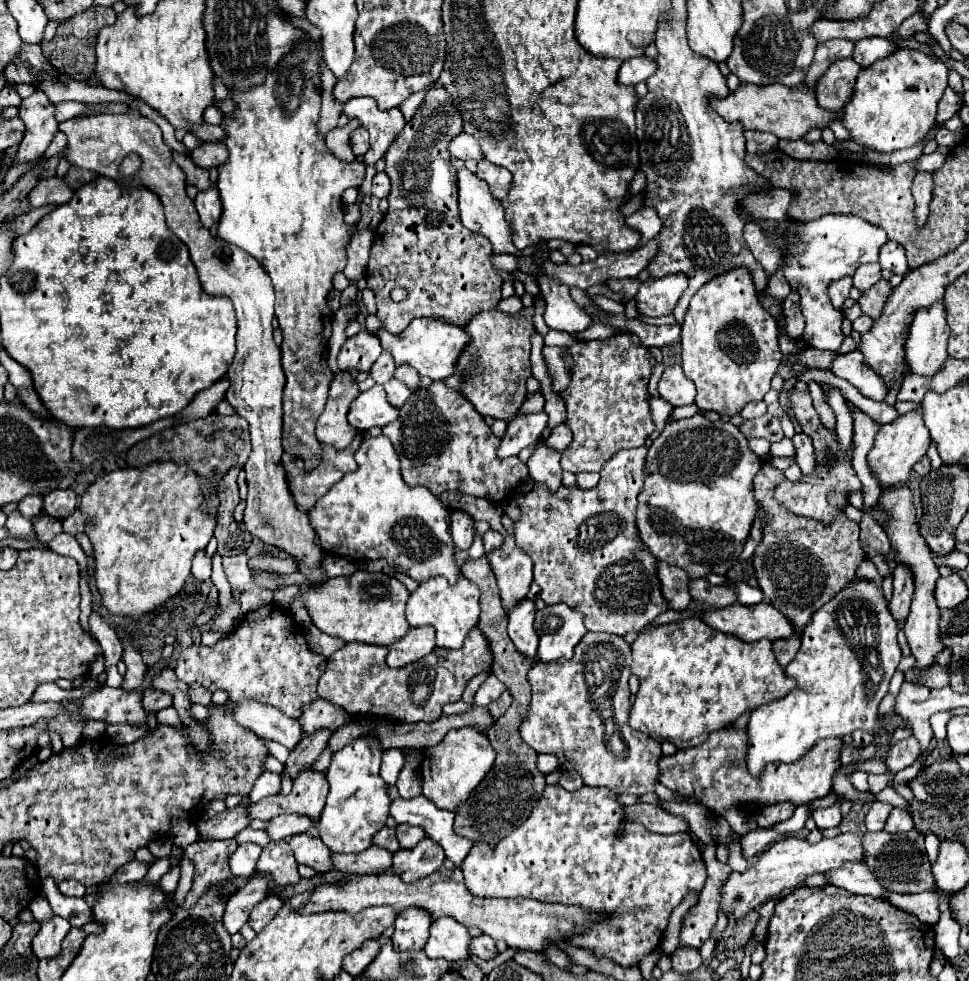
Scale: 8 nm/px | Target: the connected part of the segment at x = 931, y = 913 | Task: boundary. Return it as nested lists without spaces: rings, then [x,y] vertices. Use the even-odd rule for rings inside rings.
[[[932,891],[916,893],[916,895],[890,893],[888,901],[892,905],[896,905],[898,909],[904,909],[906,913],[914,913],[922,923],[934,925],[934,923],[938,923],[938,917],[940,917],[940,911],[938,911],[940,897],[950,899],[952,895],[948,895],[948,893],[932,893]]]

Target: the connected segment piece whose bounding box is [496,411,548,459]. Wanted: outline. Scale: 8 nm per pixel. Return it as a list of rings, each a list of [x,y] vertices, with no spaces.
[[[544,411],[542,413],[534,413],[534,415],[514,417],[508,423],[506,435],[502,437],[502,443],[500,443],[498,451],[496,451],[496,455],[500,459],[514,457],[524,447],[530,447],[530,445],[538,443],[540,437],[542,437],[542,431],[546,427],[546,423],[548,423],[548,415]]]

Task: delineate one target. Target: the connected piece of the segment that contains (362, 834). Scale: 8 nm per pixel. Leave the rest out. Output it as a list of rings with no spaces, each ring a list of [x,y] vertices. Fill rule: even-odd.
[[[374,737],[354,739],[350,745],[332,755],[332,763],[326,771],[330,793],[322,811],[318,831],[320,839],[334,853],[360,853],[372,847],[372,837],[386,825],[388,807],[392,803],[388,785],[378,775],[382,747]]]

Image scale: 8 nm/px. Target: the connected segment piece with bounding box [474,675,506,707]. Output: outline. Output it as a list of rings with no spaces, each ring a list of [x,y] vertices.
[[[490,675],[484,683],[482,683],[482,687],[478,689],[478,693],[476,693],[476,699],[474,699],[474,703],[476,705],[482,705],[482,707],[486,707],[486,705],[490,705],[492,701],[496,701],[502,693],[506,691],[506,687],[504,687],[504,683],[500,683],[494,675]]]

